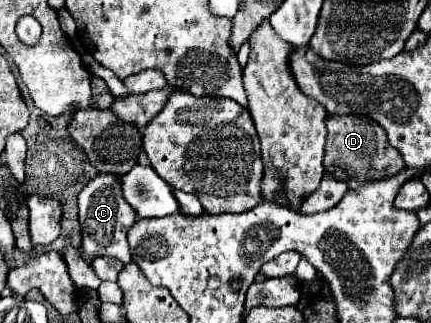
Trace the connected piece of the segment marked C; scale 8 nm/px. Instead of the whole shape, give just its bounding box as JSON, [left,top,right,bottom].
[79,174,137,262]

